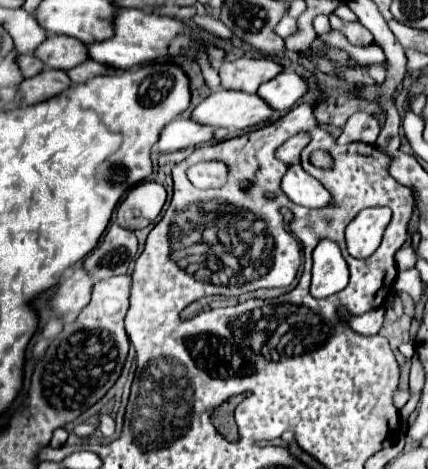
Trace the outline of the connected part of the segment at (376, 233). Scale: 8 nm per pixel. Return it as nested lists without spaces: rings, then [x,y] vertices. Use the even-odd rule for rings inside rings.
[[[388,207],[366,208],[360,211],[345,230],[348,253],[358,259],[370,257],[382,241],[382,233],[390,223],[390,215],[392,213]]]

